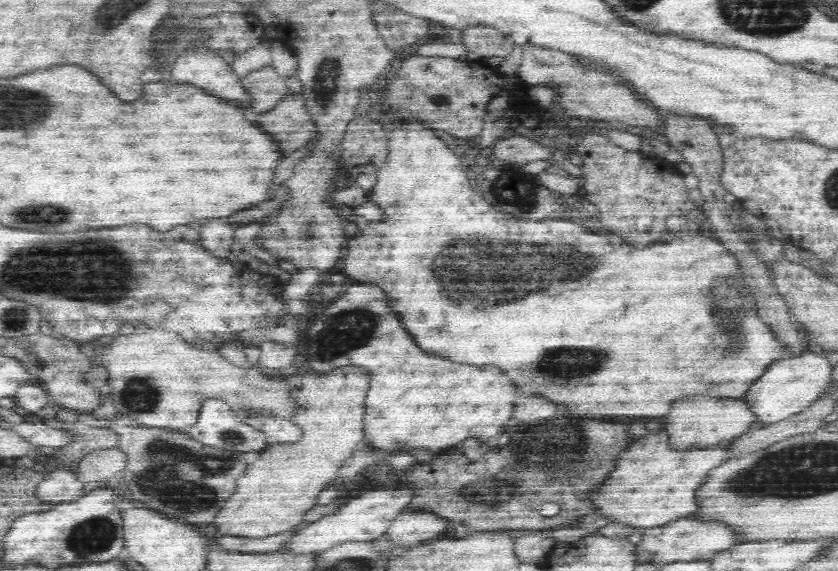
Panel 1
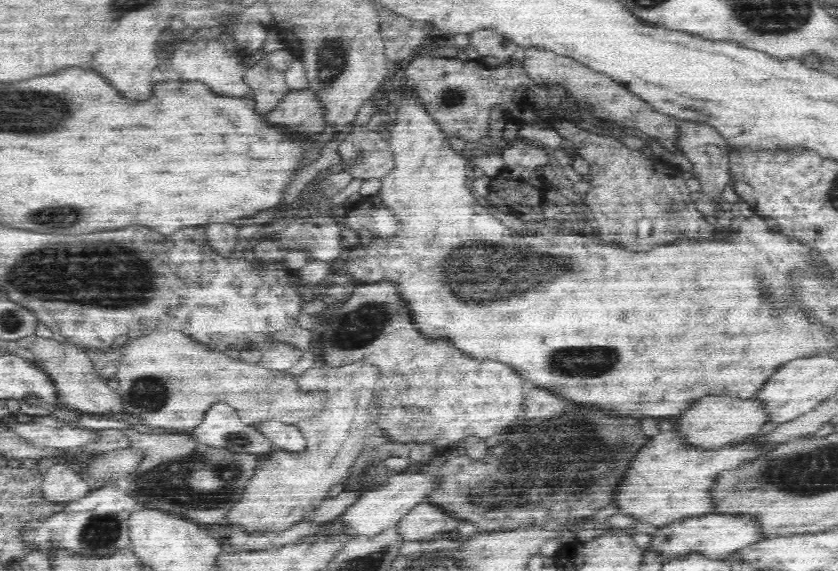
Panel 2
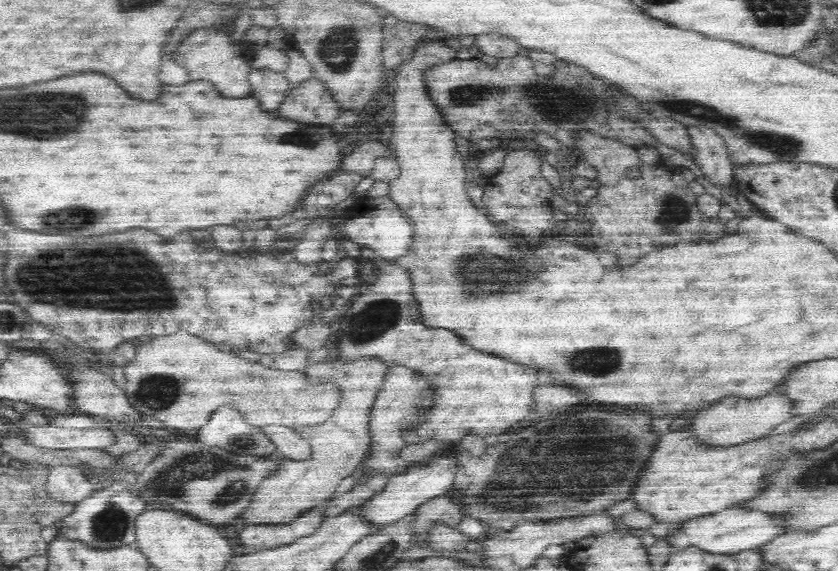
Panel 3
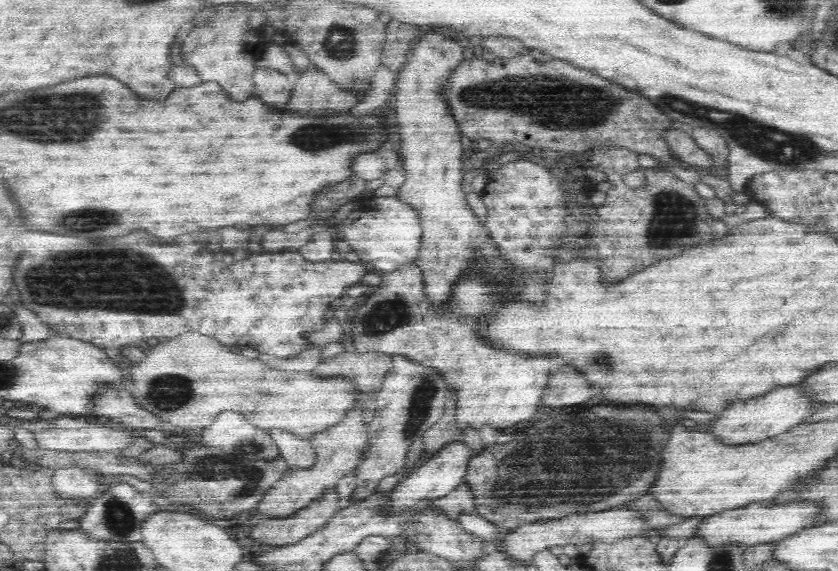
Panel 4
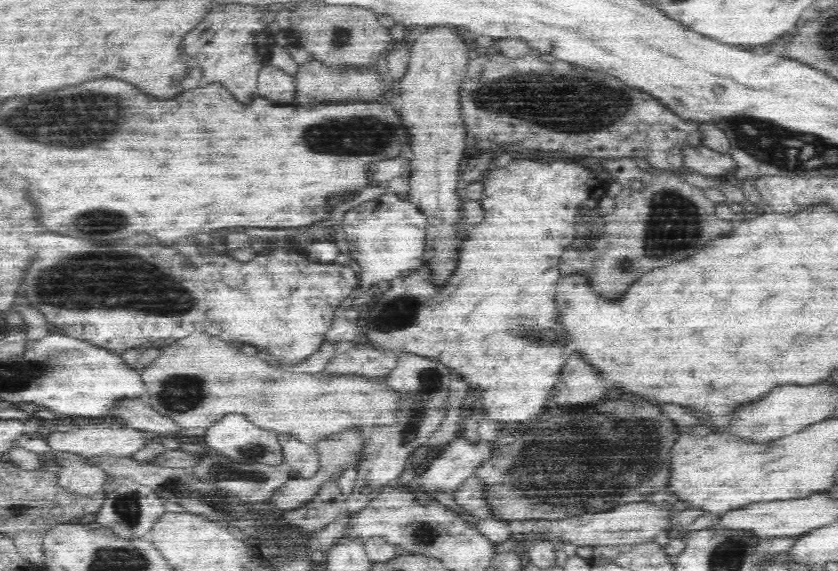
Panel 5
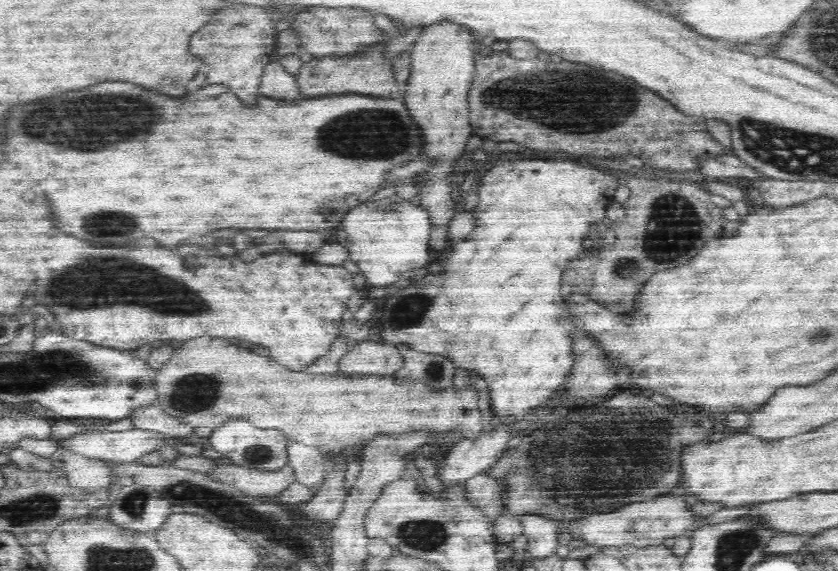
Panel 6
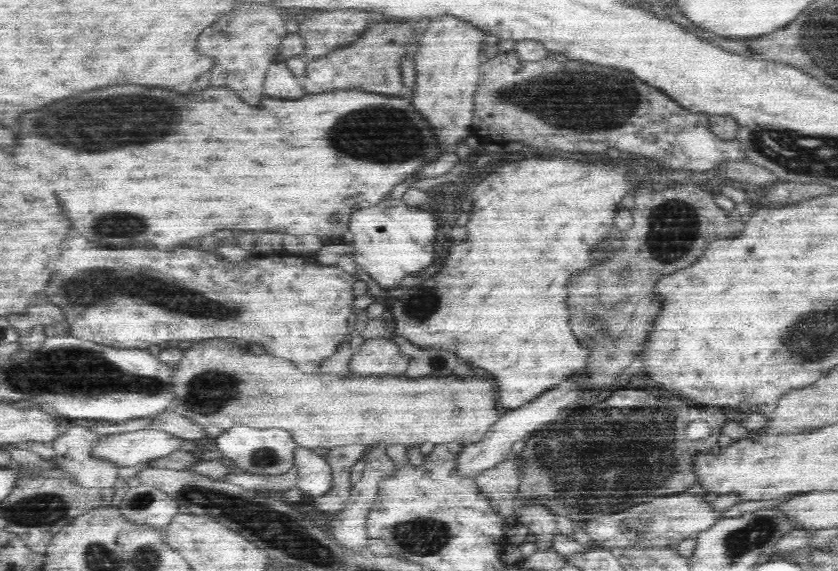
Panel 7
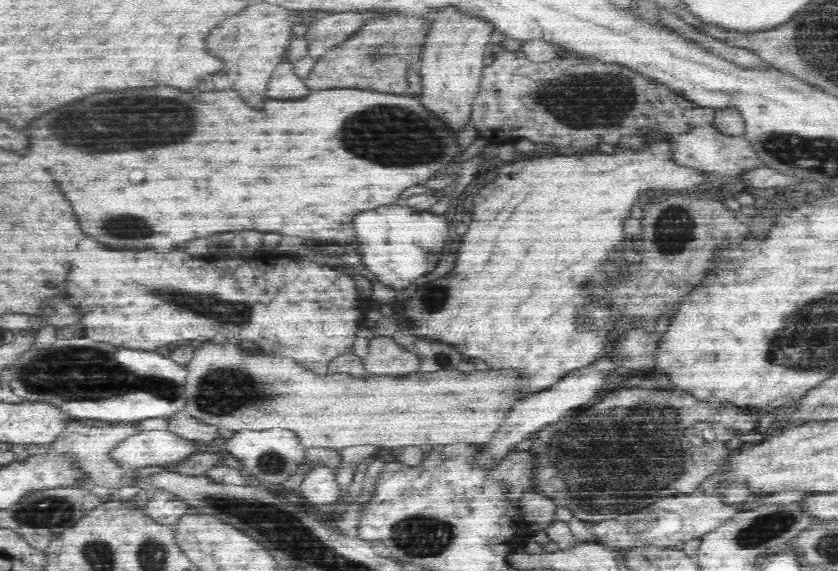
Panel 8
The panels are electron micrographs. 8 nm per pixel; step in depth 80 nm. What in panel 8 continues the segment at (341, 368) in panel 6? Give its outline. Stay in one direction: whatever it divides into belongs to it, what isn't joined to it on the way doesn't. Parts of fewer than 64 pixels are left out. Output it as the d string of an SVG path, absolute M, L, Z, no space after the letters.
M390 336L370 340L368 354L358 359L364 372L372 376L396 376L396 374L402 376L418 368L416 355L404 352Z

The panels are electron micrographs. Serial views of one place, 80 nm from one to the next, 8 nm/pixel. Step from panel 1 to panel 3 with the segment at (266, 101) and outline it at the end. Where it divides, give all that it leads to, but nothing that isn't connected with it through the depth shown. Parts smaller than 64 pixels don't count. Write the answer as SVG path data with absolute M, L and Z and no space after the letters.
M254 68L248 72L248 82L252 84L252 96L260 102L260 110L278 108L291 89L285 74L271 68Z

